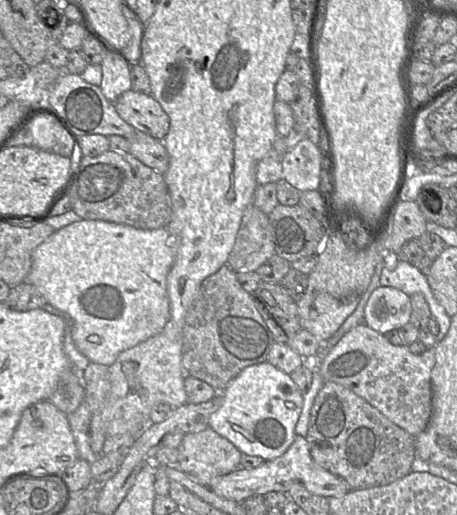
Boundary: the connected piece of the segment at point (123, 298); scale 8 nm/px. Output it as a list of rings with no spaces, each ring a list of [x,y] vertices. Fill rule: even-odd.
[[[85,220],[71,223],[55,232],[32,252],[30,271],[23,283],[34,285],[44,296],[47,304],[67,314],[67,324],[71,322],[71,336],[77,349],[94,363],[111,366],[118,355],[129,348],[149,339],[162,331],[170,318],[170,302],[167,293],[167,275],[175,259],[175,237],[167,228],[137,229],[130,225],[113,223],[103,220]]]

